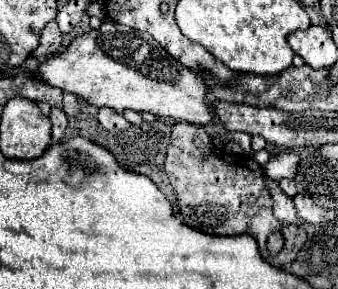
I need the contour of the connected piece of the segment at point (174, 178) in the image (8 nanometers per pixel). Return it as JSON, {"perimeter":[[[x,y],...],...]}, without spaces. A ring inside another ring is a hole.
{"perimeter":[[[179,122],[172,127],[170,145],[164,161],[170,185],[176,191],[176,213],[182,223],[208,235],[242,235],[248,233],[256,239],[264,261],[278,269],[286,269],[288,261],[294,261],[306,241],[306,231],[300,223],[284,225],[272,213],[272,197],[264,183],[262,167],[248,155],[234,155],[230,151],[214,147],[208,133],[200,125]],[[280,231],[284,235],[284,251],[270,255],[266,239],[270,233]]]}

